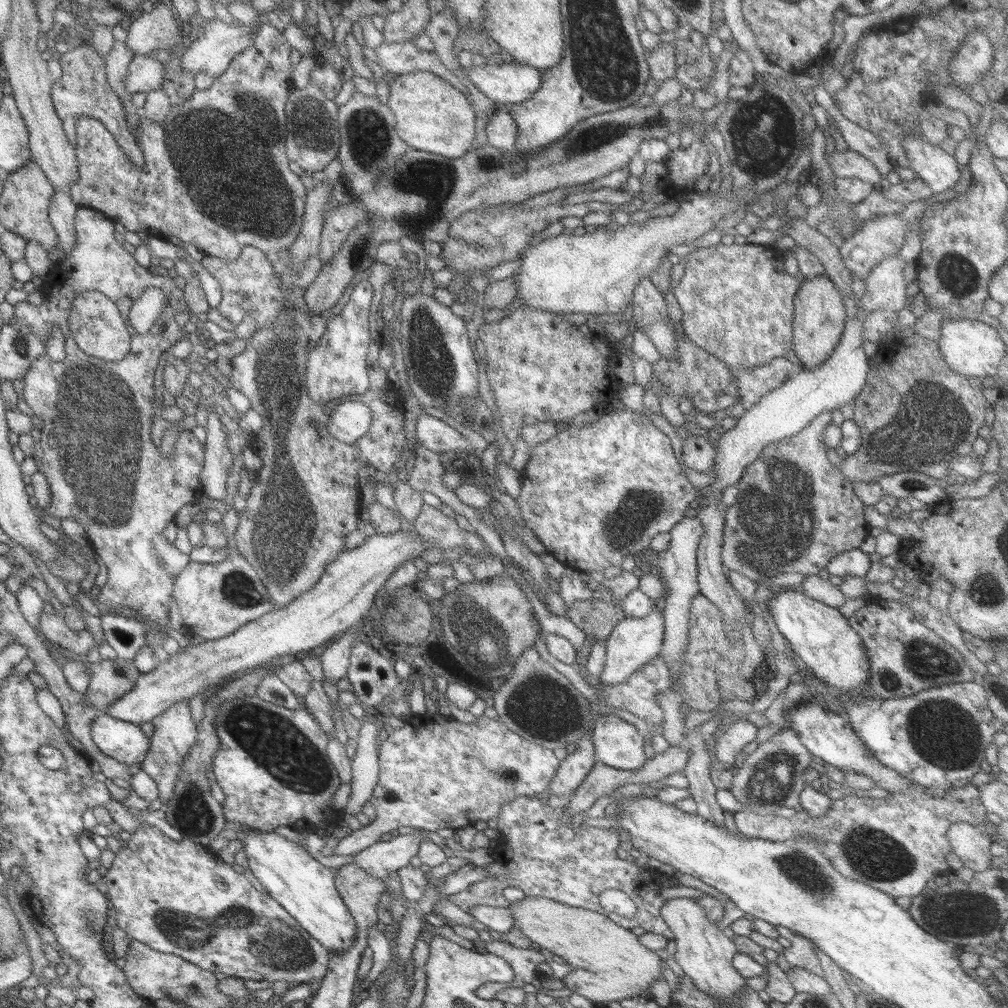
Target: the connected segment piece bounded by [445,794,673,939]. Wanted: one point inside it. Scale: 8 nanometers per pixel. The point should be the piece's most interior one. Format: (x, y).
(537, 852)

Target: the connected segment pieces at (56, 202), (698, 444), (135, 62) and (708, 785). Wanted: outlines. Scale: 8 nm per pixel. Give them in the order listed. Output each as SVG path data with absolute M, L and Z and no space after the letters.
M61 189L54 191L47 206L48 222L55 232L58 247L63 251L61 261L68 256L74 244L73 214L77 208L67 192Z
M690 435L682 440L681 464L690 468L692 472L709 474L713 468L715 450L712 443L702 436Z
M149 55L133 56L129 61L128 71L125 72L123 85L127 93L132 95L134 92L147 94L149 90L160 88L163 80L163 64Z
M696 728L685 730L682 744L687 750L687 761L681 774L687 780L689 794L695 802L695 815L725 830L722 822L723 810L715 802L713 794L716 788L708 776L711 758L705 749L705 739Z

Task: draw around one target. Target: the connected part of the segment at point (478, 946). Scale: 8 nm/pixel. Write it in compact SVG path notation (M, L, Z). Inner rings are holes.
M444 924L442 927L427 925L420 930L420 936L428 944L431 934L437 934L453 944L458 944L467 950L477 951L479 954L492 954L502 958L502 960L511 968L513 980L507 982L507 986L523 988L523 985L531 983L537 976L536 966L544 963L543 955L533 946L527 948L517 948L504 941L483 941L479 938L475 941L467 940L457 936L450 927L450 924Z

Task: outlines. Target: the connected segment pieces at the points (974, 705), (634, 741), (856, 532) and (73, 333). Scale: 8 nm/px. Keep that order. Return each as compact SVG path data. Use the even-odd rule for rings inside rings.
M973 681L921 690L907 698L865 700L865 702L861 702L860 699L841 699L840 705L847 714L851 731L859 738L865 749L871 751L872 758L899 777L907 778L912 784L929 789L936 795L971 784L971 775L979 771L979 763L984 760L983 750L992 743L993 735L1002 731L1003 727L1003 724L988 710L984 689Z
M615 715L598 716L590 742L596 761L618 770L637 770L646 762L642 737L636 729Z
M825 410L825 412L821 412L821 414L815 416L811 422L808 422L808 424L805 425L805 428L802 428L797 434L793 434L793 436L781 439L780 441L773 442L763 447L761 451L759 451L759 454L753 459L753 462L743 469L741 478L737 481L737 484L735 484L739 492L737 493L736 502L727 507L723 512L723 540L720 561L726 571L733 570L733 572L743 574L743 576L746 576L749 580L753 580L756 583L784 572L799 572L799 574L803 575L823 574L825 565L829 563L831 558L841 552L858 548L859 544L864 542L870 529L864 519L864 505L851 490L851 481L847 478L843 478L840 470L834 465L831 465L831 463L827 461L827 456L825 455L827 448L822 442L822 432L829 424L832 424L831 410Z
M94 291L81 292L71 299L67 309L67 328L72 342L77 349L89 357L103 362L118 362L122 360L130 348L130 335L126 328L127 322L119 314L115 303Z

